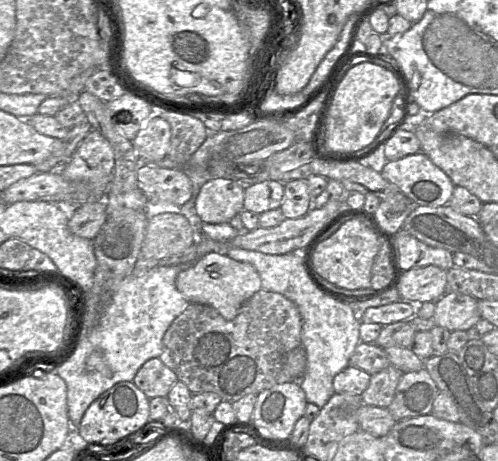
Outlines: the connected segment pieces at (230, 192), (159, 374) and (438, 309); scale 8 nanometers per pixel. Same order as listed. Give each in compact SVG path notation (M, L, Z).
M213 178L201 187L195 201L196 211L203 222L227 223L243 208L245 186L226 179Z
M159 358L146 361L136 373L133 383L149 398L167 397L172 386L179 381L176 374L168 368Z
M446 292L435 302L433 318L437 326L451 332L467 331L481 319L478 299L459 292Z

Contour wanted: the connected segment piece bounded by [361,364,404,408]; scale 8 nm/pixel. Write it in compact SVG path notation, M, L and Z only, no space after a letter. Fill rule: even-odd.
M392 364L372 374L368 387L361 394L362 403L387 408L394 399L396 387L403 374Z

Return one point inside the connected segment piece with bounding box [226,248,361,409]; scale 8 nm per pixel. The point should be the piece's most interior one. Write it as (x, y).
(330, 332)

